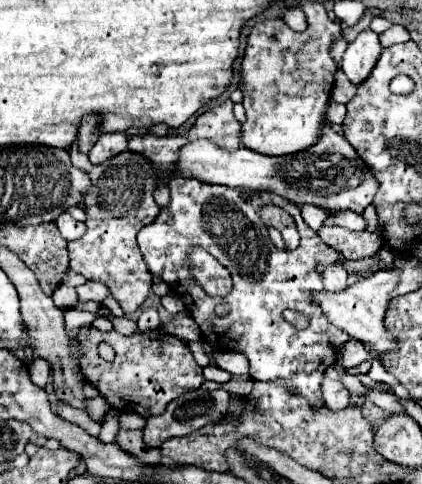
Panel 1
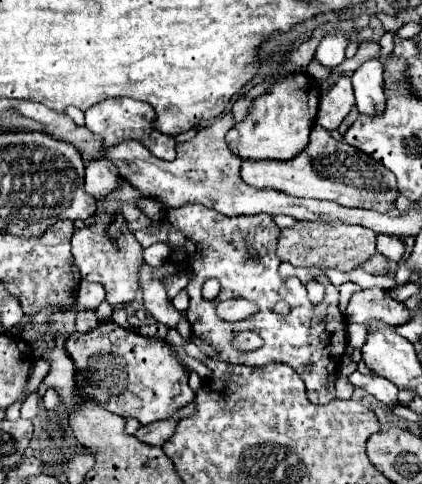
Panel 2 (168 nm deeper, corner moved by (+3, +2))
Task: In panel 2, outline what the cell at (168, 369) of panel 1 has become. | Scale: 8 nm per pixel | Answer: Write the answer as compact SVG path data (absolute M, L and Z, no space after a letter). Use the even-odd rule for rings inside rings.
M111 321L87 333L71 333L65 347L79 371L79 391L95 397L111 413L127 419L135 417L141 425L169 419L179 407L195 399L187 385L189 369L177 359L175 349L165 339L143 337Z

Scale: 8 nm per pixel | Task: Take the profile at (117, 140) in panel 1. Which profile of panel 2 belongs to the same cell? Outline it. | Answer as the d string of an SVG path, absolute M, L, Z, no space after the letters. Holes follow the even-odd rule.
M97 157L85 163L85 191L89 195L103 199L115 187L117 187L117 169L113 169L113 161Z

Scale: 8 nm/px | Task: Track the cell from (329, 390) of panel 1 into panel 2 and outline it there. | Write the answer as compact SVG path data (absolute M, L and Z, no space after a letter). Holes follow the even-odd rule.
M339 377L339 379L337 379L335 393L337 393L337 399L349 399L349 397L351 397L351 393L353 393L353 385L349 383L347 377Z

